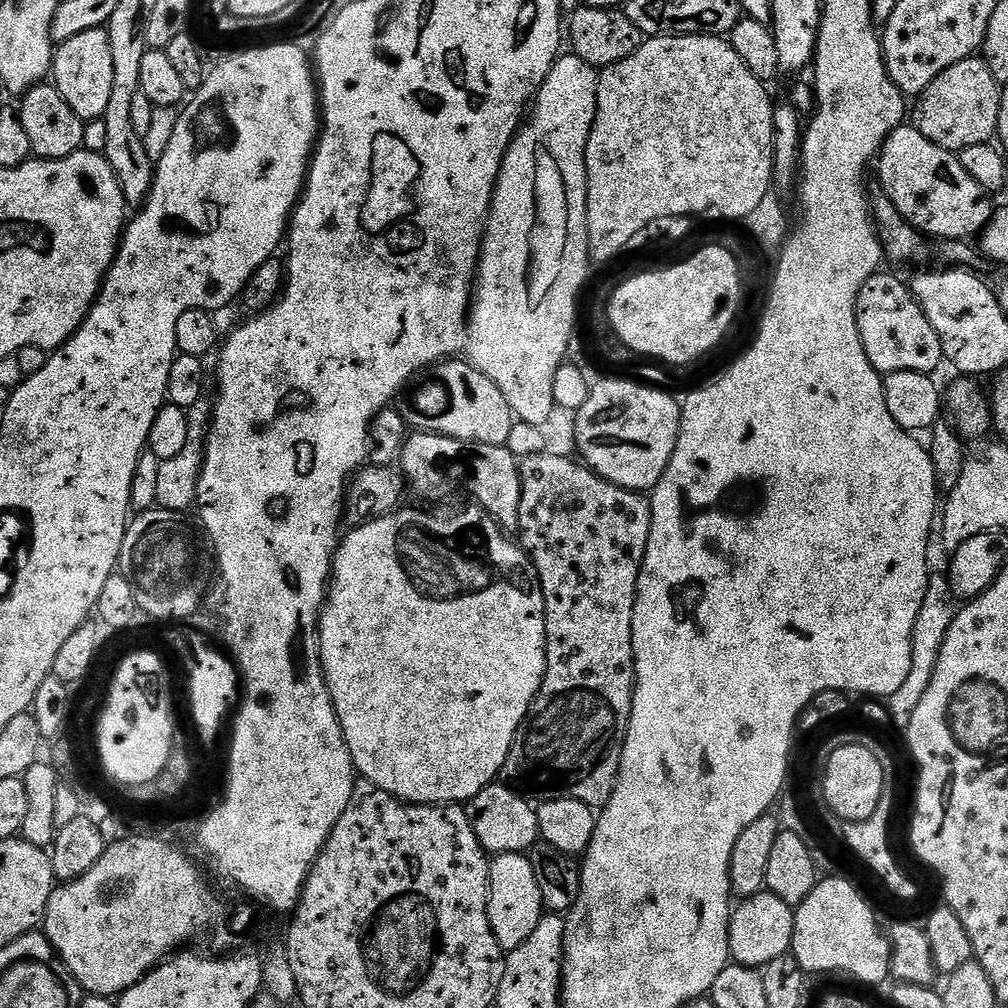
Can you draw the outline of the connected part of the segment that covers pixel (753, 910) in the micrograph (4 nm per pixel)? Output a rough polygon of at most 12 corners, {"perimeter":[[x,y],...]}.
{"perimeter":[[767,890],[728,921],[728,955],[764,969],[789,955],[796,913]]}

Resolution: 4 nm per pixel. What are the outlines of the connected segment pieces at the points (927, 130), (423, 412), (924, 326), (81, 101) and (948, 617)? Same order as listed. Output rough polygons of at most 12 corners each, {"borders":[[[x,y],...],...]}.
{"borders":[[[979,55],[915,97],[914,127],[959,154],[1000,131],[1000,93]],[[449,358],[398,408],[413,429],[509,443],[510,406],[471,364]],[[877,274],[856,321],[877,372],[935,373],[942,342],[911,287]],[[107,27],[55,49],[51,83],[85,122],[114,87]],[[945,573],[928,577],[911,635],[911,666],[888,698],[906,730],[955,616]]]}

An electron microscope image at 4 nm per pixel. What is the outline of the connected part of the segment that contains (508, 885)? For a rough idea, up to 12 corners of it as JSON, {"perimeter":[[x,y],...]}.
{"perimeter":[[525,853],[488,869],[488,917],[505,953],[546,909]]}

